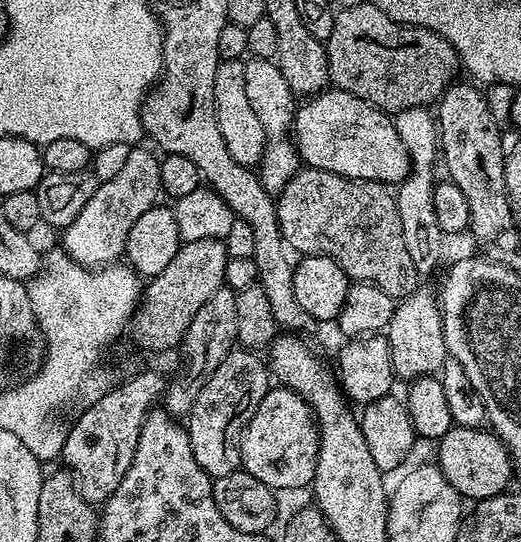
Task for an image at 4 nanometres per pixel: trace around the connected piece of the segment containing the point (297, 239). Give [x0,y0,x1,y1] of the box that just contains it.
[275,166,421,301]

